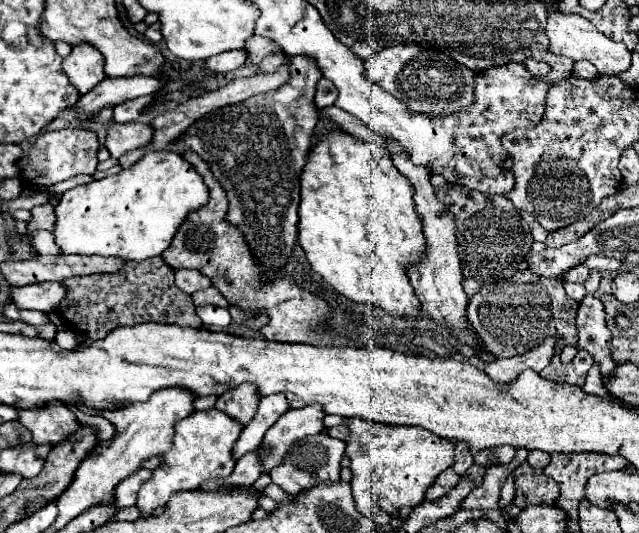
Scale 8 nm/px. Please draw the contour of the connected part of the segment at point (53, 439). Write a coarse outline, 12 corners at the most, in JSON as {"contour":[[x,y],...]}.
{"contour":[[64,404],[40,412],[18,410],[18,420],[36,444],[56,446],[78,430],[78,420]]}

